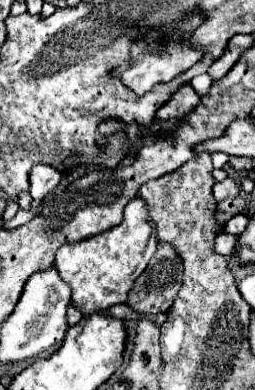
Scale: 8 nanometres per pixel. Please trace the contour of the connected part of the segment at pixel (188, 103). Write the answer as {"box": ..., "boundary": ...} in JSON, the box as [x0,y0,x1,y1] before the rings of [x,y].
{"box":[156,84,200,120],"boundary":[[[182,84],[182,86],[172,94],[172,98],[156,112],[156,118],[160,118],[160,120],[180,118],[182,114],[190,112],[198,102],[200,102],[200,96],[196,94],[196,90],[194,90],[190,84]]]}

